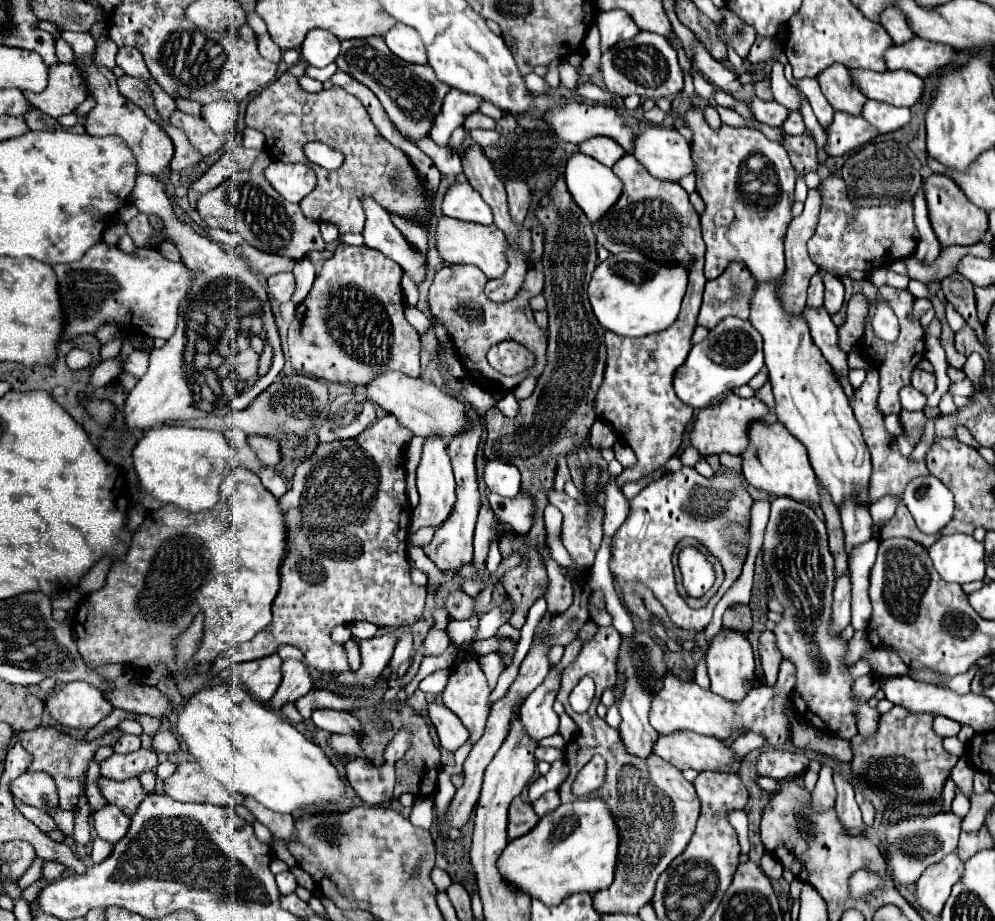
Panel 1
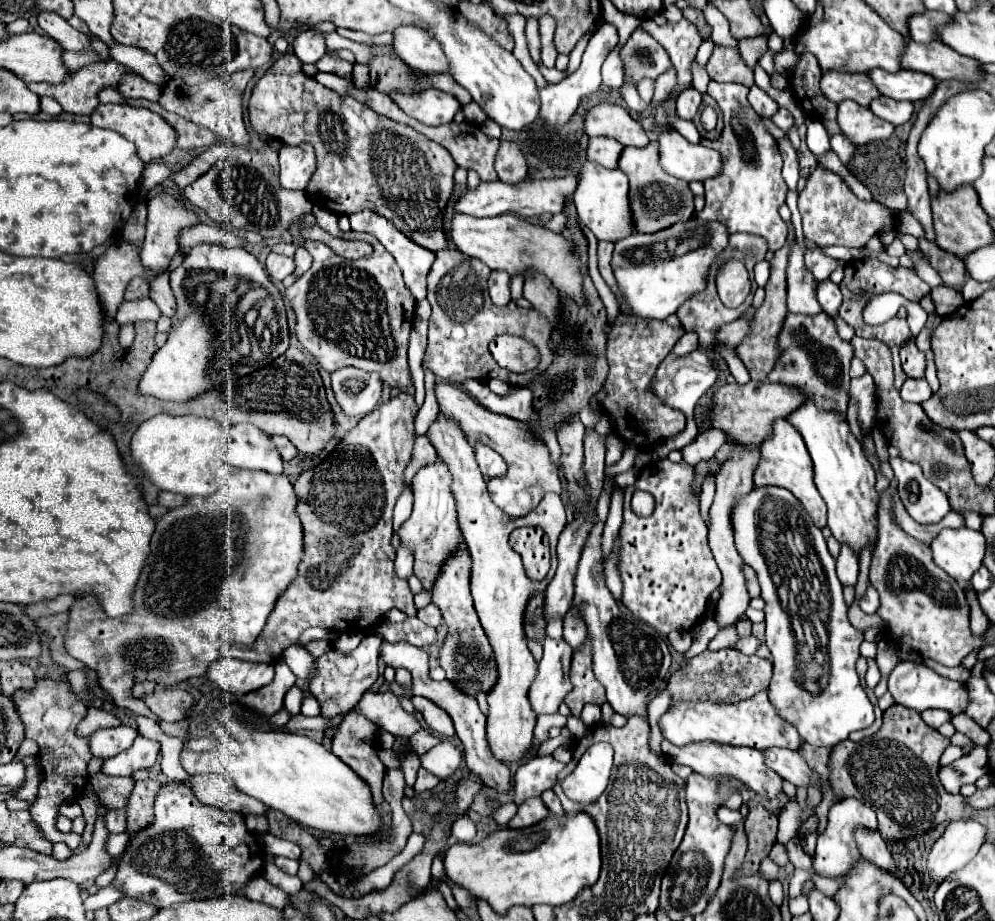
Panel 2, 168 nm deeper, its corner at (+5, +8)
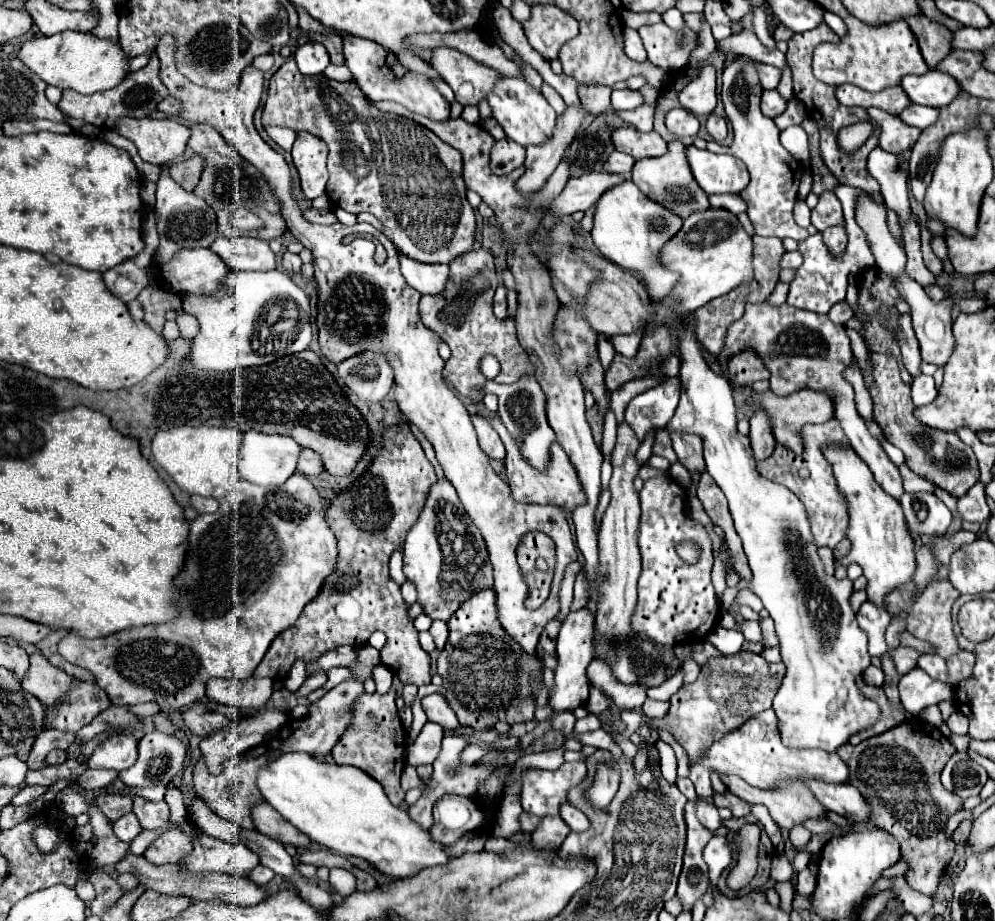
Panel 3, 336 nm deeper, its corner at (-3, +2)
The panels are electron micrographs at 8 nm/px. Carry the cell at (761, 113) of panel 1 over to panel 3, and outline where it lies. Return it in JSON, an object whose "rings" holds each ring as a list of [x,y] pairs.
{"rings":[[[764,91],[762,93],[762,113],[766,117],[778,117],[780,113],[784,113],[786,109],[786,101],[780,97],[778,91]]]}

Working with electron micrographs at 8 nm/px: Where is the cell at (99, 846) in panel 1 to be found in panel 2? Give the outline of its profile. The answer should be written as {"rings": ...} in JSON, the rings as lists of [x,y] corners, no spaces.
{"rings":[[[122,833],[122,835],[110,835],[108,837],[108,843],[106,843],[106,849],[112,857],[120,857],[120,853],[126,849],[128,845],[128,833]]]}

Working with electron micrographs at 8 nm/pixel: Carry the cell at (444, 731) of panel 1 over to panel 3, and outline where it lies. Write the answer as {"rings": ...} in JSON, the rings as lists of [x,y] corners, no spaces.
{"rings":[[[434,693],[434,695],[424,697],[422,699],[422,707],[424,707],[428,719],[438,723],[446,731],[458,731],[460,729],[460,721],[456,719],[454,711],[448,707],[448,703],[446,703],[446,699],[442,695]]]}

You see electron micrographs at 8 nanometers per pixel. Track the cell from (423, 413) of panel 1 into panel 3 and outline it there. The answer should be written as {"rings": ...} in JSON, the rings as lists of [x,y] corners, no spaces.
{"rings":[[[498,415],[496,417],[486,417],[486,419],[496,429],[496,433],[500,435],[500,439],[506,447],[506,461],[504,461],[506,479],[508,479],[508,485],[512,489],[514,501],[518,501],[518,503],[538,503],[538,505],[558,505],[558,507],[568,509],[568,511],[572,507],[576,507],[576,503],[584,503],[584,493],[580,491],[580,483],[576,483],[576,471],[572,471],[572,465],[568,463],[568,455],[564,453],[564,449],[558,443],[554,443],[550,447],[548,467],[544,471],[538,471],[522,457],[516,439],[508,433],[502,419],[498,419]]]}

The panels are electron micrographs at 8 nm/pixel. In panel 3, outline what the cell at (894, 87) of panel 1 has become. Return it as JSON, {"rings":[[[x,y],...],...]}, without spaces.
{"rings":[[[940,71],[906,75],[900,79],[900,87],[912,99],[912,103],[926,107],[944,107],[960,93],[960,85],[950,75]]]}

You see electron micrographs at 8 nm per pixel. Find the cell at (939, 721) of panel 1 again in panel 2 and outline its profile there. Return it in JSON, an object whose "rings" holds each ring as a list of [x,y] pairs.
{"rings":[[[926,709],[926,711],[922,711],[922,719],[924,719],[930,727],[938,729],[940,725],[944,725],[944,723],[950,719],[950,713],[944,711],[944,709]]]}

